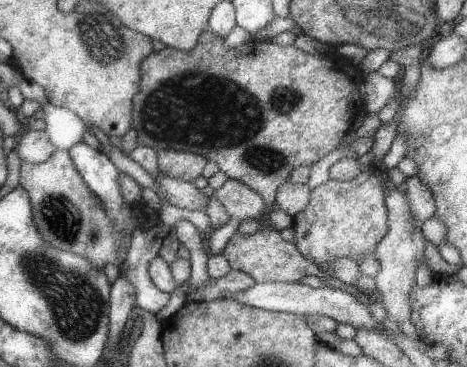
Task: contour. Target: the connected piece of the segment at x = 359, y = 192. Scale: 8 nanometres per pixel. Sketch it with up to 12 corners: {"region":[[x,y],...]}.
{"region":[[369,168],[311,189],[294,243],[322,271],[361,263],[389,232]]}

